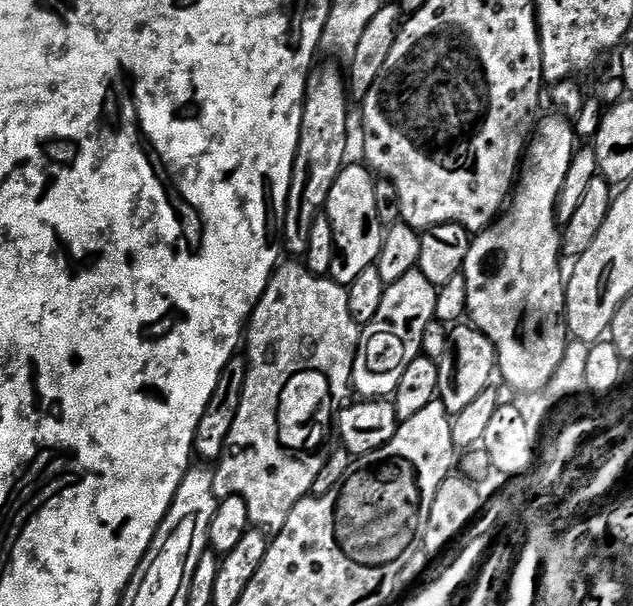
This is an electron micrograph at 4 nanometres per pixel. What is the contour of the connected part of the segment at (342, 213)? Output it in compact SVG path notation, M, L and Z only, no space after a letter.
M360 162L352 163L342 167L339 177L335 177L335 185L331 185L331 193L327 197L324 210L327 219L329 215L333 247L337 250L337 256L329 263L327 275L346 289L352 285L355 277L359 277L359 273L363 273L363 269L376 264L383 238L383 224L375 209L374 172Z

